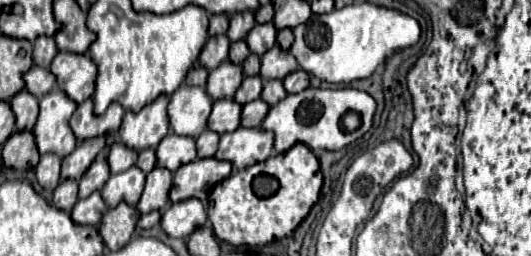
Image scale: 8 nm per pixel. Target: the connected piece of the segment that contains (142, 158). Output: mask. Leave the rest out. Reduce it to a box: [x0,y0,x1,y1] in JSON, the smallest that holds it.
[137,149,157,173]

